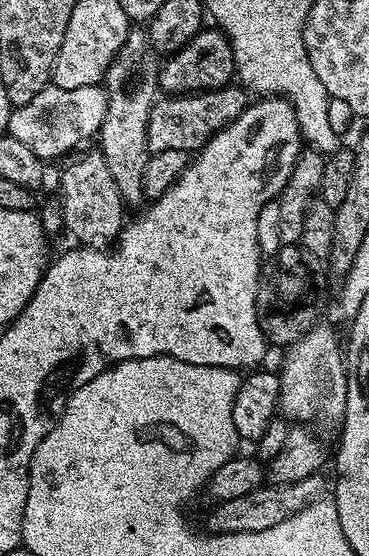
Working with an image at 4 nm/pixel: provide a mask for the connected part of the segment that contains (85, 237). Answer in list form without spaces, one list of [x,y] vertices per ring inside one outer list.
[[[92,148],[89,154],[79,154],[68,160],[73,162],[63,163],[64,171],[60,174],[58,197],[62,204],[64,230],[72,233],[80,246],[108,248],[126,225],[126,204],[120,199],[118,184],[114,184],[114,176],[110,176],[110,168],[106,168],[106,160],[99,149]]]

